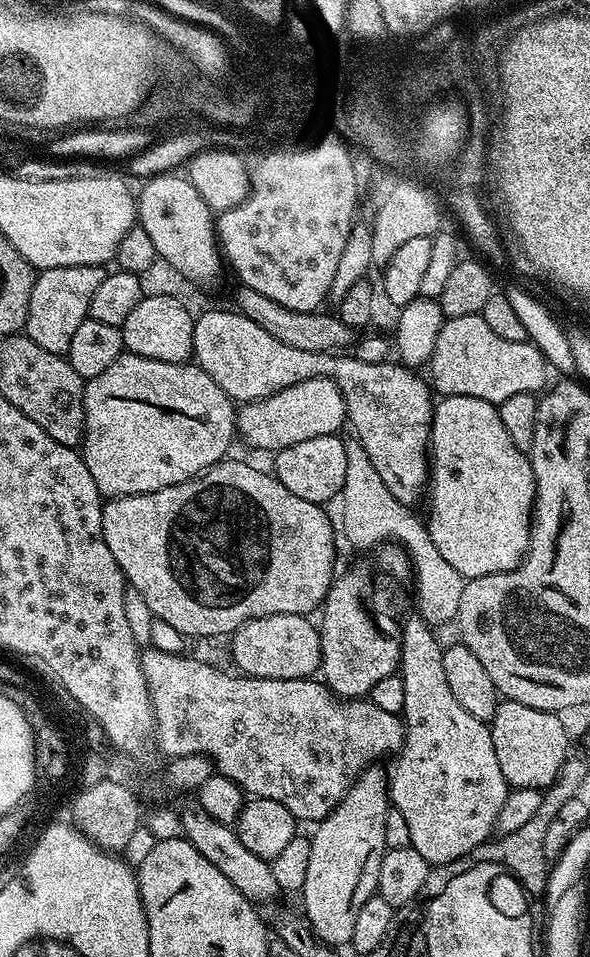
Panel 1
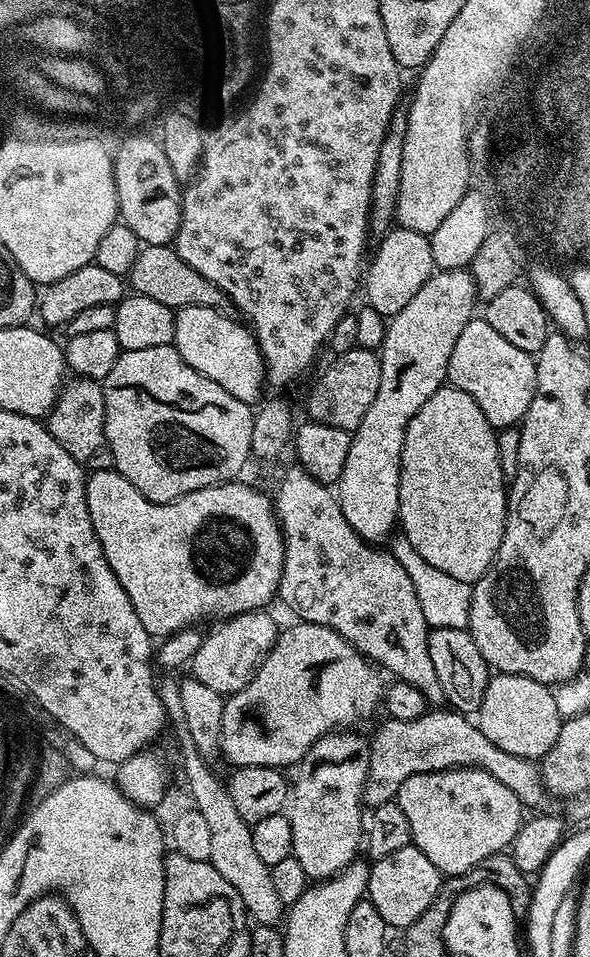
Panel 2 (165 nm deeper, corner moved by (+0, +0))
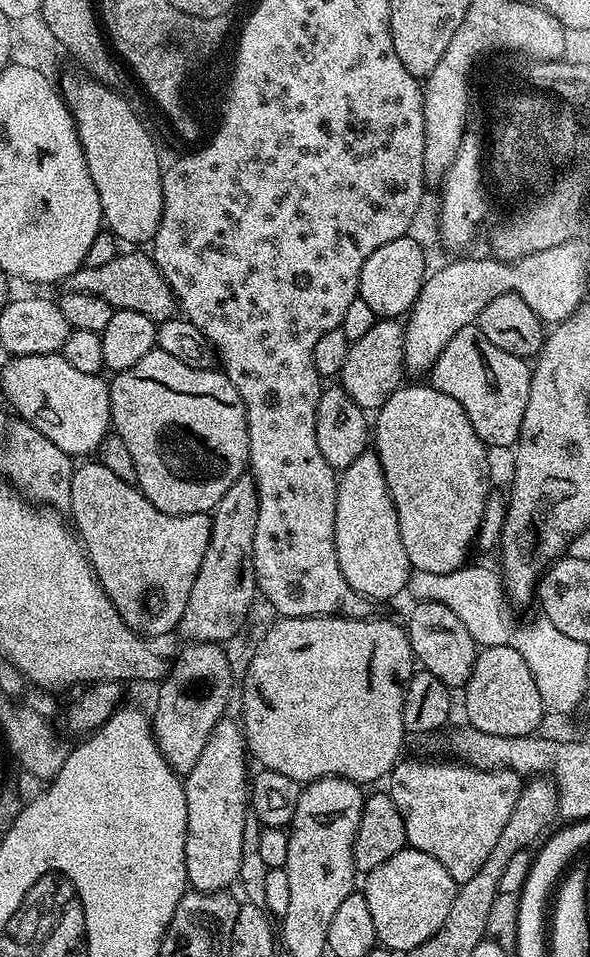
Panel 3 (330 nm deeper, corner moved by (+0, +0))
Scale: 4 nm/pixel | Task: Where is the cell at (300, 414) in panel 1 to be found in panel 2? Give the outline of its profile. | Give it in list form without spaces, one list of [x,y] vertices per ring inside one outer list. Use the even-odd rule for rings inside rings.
[[[351,348],[335,357],[336,361],[320,376],[320,381],[312,388],[308,396],[308,412],[317,424],[334,426],[347,432],[356,431],[358,422],[366,415],[370,402],[374,402],[374,394],[378,394],[380,381],[380,357],[373,349]]]

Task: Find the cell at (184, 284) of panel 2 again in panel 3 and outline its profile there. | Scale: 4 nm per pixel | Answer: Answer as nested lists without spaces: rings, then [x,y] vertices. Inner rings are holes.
[[[124,250],[121,251],[111,262],[105,262],[103,266],[94,266],[93,268],[79,268],[66,281],[67,291],[85,292],[86,294],[94,294],[98,298],[102,298],[106,302],[110,302],[110,306],[114,310],[138,310],[138,314],[146,314],[146,318],[154,321],[170,320],[177,315],[178,305],[176,303],[176,295],[170,290],[170,286],[166,282],[164,275],[158,270],[156,261],[151,255],[144,250]]]

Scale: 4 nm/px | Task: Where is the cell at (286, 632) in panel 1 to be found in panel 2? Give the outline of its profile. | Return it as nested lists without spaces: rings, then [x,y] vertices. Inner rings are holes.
[[[264,610],[243,612],[225,619],[221,628],[204,636],[202,646],[193,654],[190,661],[190,676],[200,680],[203,686],[210,686],[221,694],[231,694],[242,690],[252,681],[252,675],[260,669],[260,663],[266,658],[268,651],[274,646],[278,635],[278,627]]]

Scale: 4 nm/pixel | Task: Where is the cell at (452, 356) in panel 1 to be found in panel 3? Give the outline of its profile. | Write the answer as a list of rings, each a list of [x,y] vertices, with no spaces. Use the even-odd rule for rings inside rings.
[[[467,324],[446,342],[446,350],[438,354],[438,362],[432,367],[430,384],[442,394],[450,394],[466,410],[474,434],[489,449],[511,449],[519,441],[526,402],[530,402],[532,368],[527,359],[498,350],[476,324]]]

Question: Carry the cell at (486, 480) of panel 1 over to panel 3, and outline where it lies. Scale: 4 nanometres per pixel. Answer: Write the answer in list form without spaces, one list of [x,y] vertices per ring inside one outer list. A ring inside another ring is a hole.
[[[427,383],[408,384],[396,389],[386,398],[386,402],[378,409],[374,416],[374,451],[376,457],[382,462],[382,474],[386,476],[386,486],[390,490],[390,498],[394,502],[394,510],[398,514],[398,530],[402,538],[402,546],[406,546],[406,558],[412,563],[413,569],[418,572],[429,572],[430,574],[450,574],[454,570],[465,567],[469,559],[468,551],[474,548],[476,535],[479,533],[479,524],[483,518],[483,508],[486,506],[487,496],[490,491],[488,485],[488,455],[489,449],[474,434],[474,426],[470,426],[470,418],[450,394],[442,394],[442,390],[433,388]]]

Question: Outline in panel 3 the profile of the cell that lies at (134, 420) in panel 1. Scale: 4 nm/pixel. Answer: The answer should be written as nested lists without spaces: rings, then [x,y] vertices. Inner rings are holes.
[[[153,348],[146,358],[139,362],[134,362],[130,370],[122,370],[111,377],[108,393],[110,394],[110,406],[112,407],[112,428],[115,435],[126,442],[126,447],[130,449],[130,458],[134,458],[134,470],[136,471],[136,487],[140,492],[153,504],[158,510],[166,514],[181,516],[182,514],[202,514],[203,512],[211,513],[222,502],[222,494],[234,486],[234,482],[239,476],[245,475],[249,467],[248,462],[248,423],[246,422],[246,410],[238,390],[230,382],[230,378],[224,375],[223,371],[211,368],[195,368],[178,358],[174,354],[166,354],[161,348]]]

